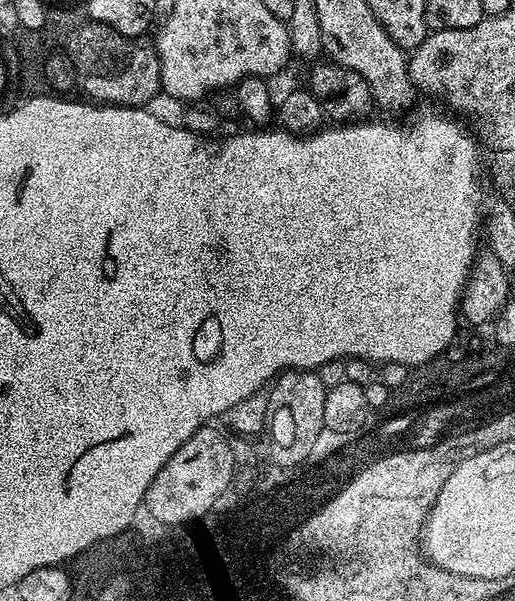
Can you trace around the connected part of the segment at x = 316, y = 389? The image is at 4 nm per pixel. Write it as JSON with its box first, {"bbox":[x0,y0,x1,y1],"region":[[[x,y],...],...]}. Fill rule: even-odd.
{"bbox":[266,370,328,464],"region":[[[289,370],[281,372],[276,377],[271,387],[267,389],[268,408],[266,408],[267,416],[273,421],[271,426],[273,460],[279,460],[280,464],[292,464],[312,448],[317,429],[324,425],[323,414],[328,391],[316,370]]]}

